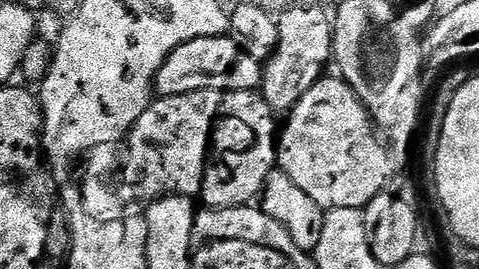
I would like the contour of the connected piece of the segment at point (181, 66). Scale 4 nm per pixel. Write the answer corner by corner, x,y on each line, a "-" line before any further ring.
231,35
194,38
178,46
166,58
162,70
156,75
155,91
160,96
177,96
199,92
200,89
219,92
256,92
262,84
261,61
250,58
237,46

